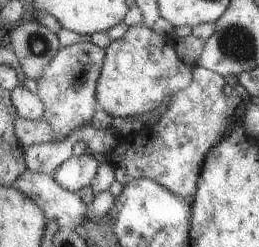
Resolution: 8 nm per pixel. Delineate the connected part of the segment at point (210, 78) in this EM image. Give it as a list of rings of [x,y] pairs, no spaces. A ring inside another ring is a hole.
[[[199,64],[195,65],[192,68],[191,84],[187,88],[166,96],[164,102],[168,106],[167,110],[158,118],[155,124],[151,125],[151,131],[148,133],[149,142],[139,152],[141,156],[131,160],[129,166],[115,168],[114,175],[116,180],[125,186],[133,179],[153,179],[156,183],[167,188],[168,191],[191,200],[197,188],[197,179],[201,174],[205,155],[214,144],[217,144],[223,138],[223,135],[230,131],[236,120],[233,115],[235,114],[235,109],[242,102],[242,98],[238,94],[231,97],[227,96],[223,92],[225,85],[224,76],[207,70],[205,67],[199,66]]]

